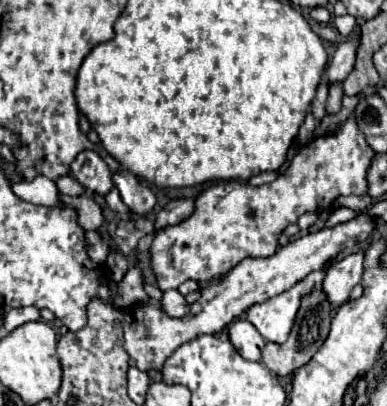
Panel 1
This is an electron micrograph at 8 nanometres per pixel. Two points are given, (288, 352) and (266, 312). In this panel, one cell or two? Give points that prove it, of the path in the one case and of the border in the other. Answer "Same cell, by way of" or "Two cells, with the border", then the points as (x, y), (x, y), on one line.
Two cells, with the border (266, 342), (275, 342), (276, 344), (286, 342), (302, 300), (316, 288), (321, 288)

